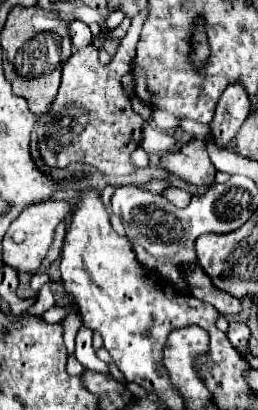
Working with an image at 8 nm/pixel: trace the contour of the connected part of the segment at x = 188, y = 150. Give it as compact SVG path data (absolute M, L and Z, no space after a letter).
M200 140L188 142L180 152L166 154L162 158L162 164L166 170L174 172L182 180L194 184L194 186L210 186L214 184L216 168L208 158L206 146Z

